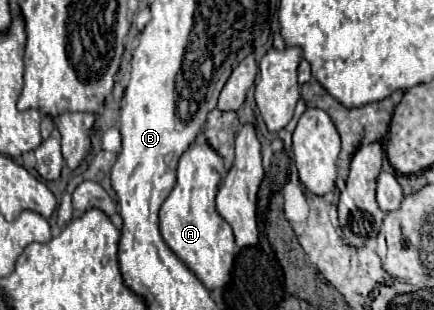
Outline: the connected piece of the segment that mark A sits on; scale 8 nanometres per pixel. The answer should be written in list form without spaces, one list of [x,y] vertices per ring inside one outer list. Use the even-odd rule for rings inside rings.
[[[196,143],[182,153],[178,161],[178,181],[160,209],[160,233],[166,245],[210,291],[220,289],[230,281],[236,247],[232,227],[214,207],[214,197],[222,181],[220,173],[224,173],[222,157],[208,143]]]

